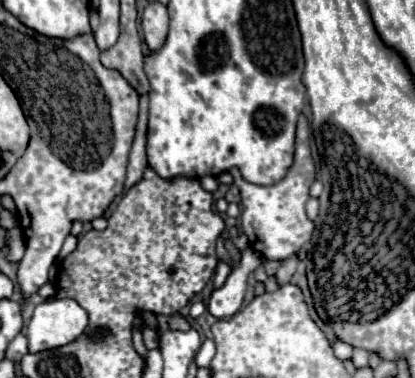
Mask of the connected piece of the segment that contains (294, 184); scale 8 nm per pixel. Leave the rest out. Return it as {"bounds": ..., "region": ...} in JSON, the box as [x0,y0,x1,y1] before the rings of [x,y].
{"bounds":[230,115,316,261],"region":[[[304,115],[298,119],[296,129],[296,151],[294,151],[294,163],[288,169],[288,173],[282,177],[282,181],[274,185],[254,185],[248,183],[238,169],[230,169],[230,175],[234,177],[234,183],[240,189],[242,195],[242,231],[252,239],[252,247],[266,259],[266,261],[282,261],[284,255],[290,257],[296,253],[304,243],[310,241],[314,231],[314,221],[306,215],[306,201],[308,201],[308,189],[314,181],[316,167],[310,157],[310,127]]]}

